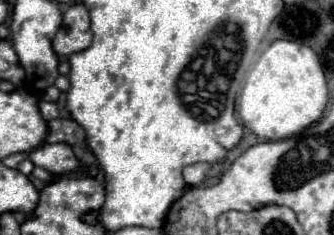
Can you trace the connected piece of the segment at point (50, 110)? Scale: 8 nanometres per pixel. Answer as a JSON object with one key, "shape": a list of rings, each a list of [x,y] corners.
{"shape":[[[39,99],[39,111],[41,111],[41,117],[45,121],[51,121],[51,119],[55,119],[59,115],[57,105],[55,103],[49,103],[49,101],[43,101],[43,99]]]}

